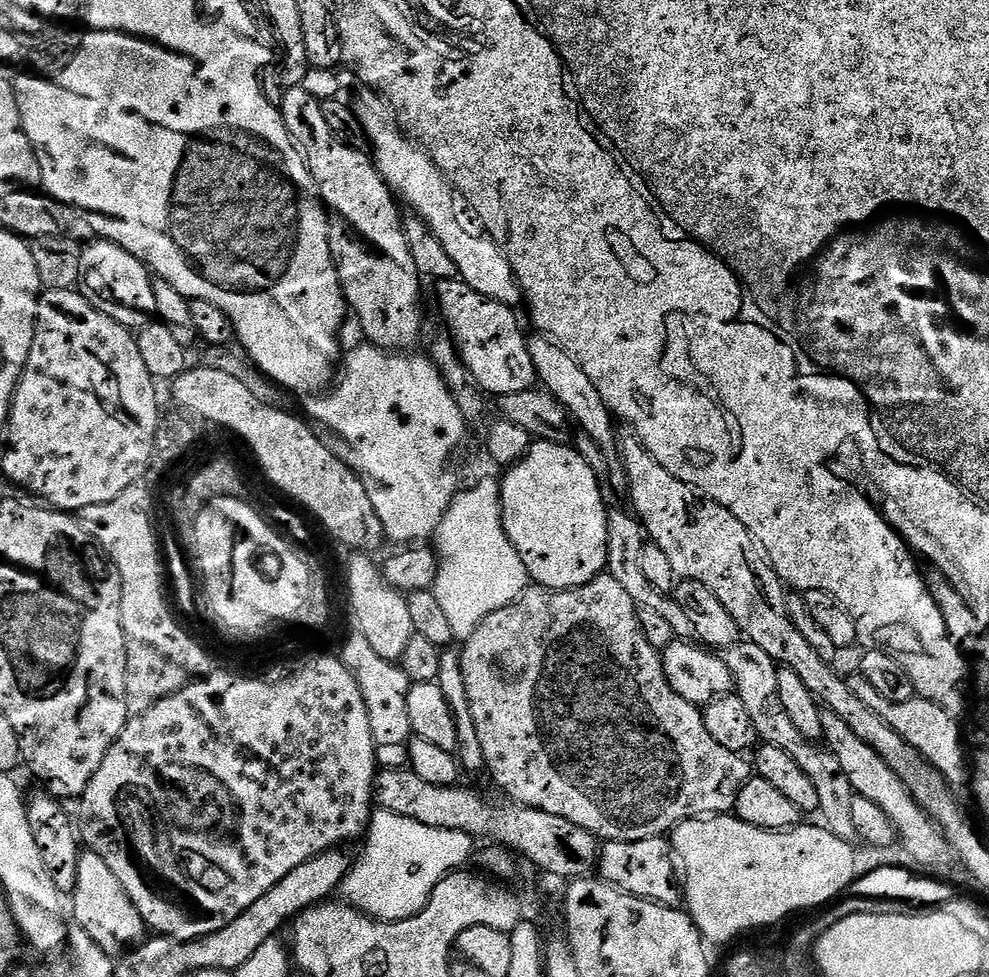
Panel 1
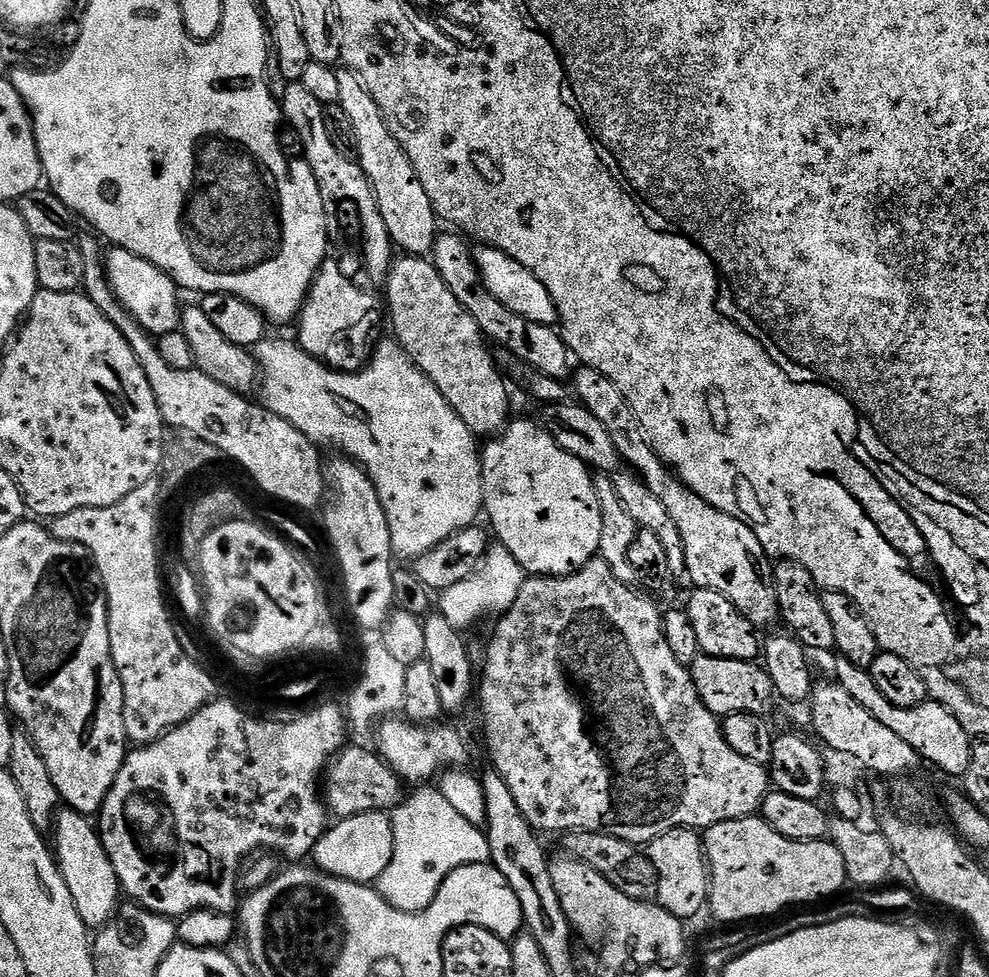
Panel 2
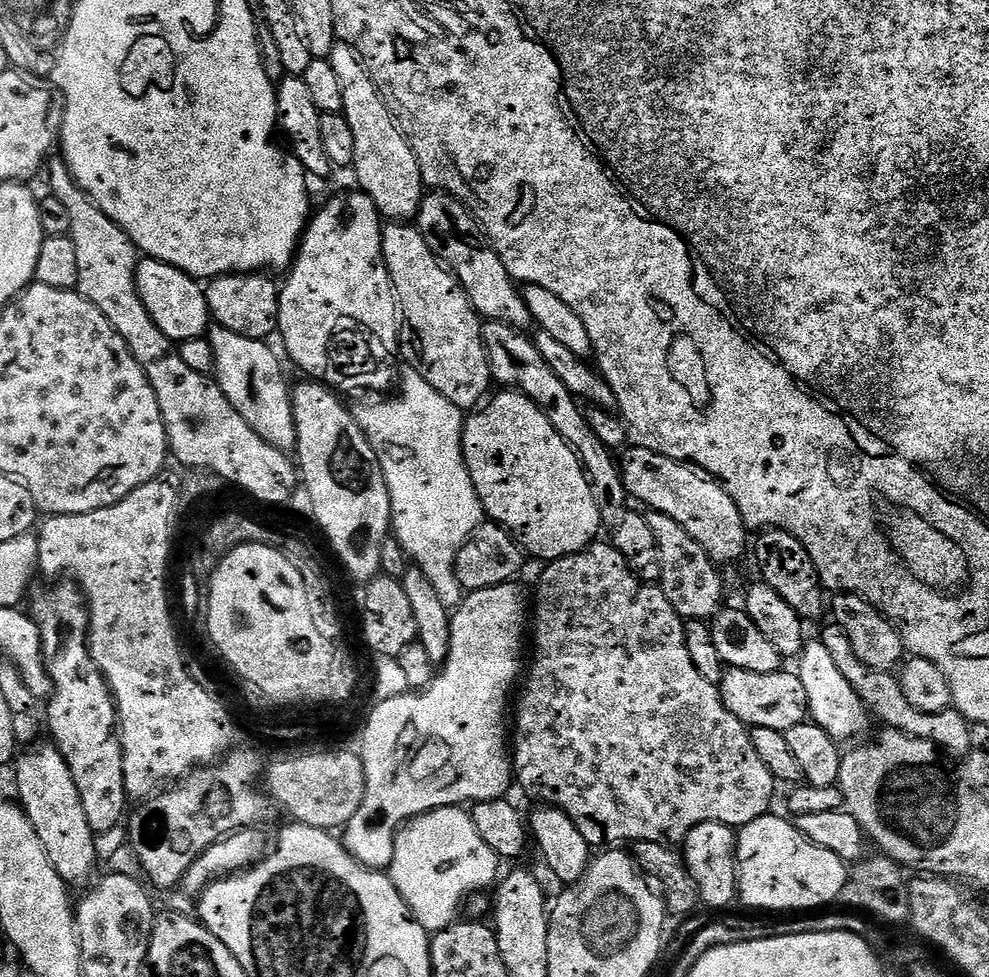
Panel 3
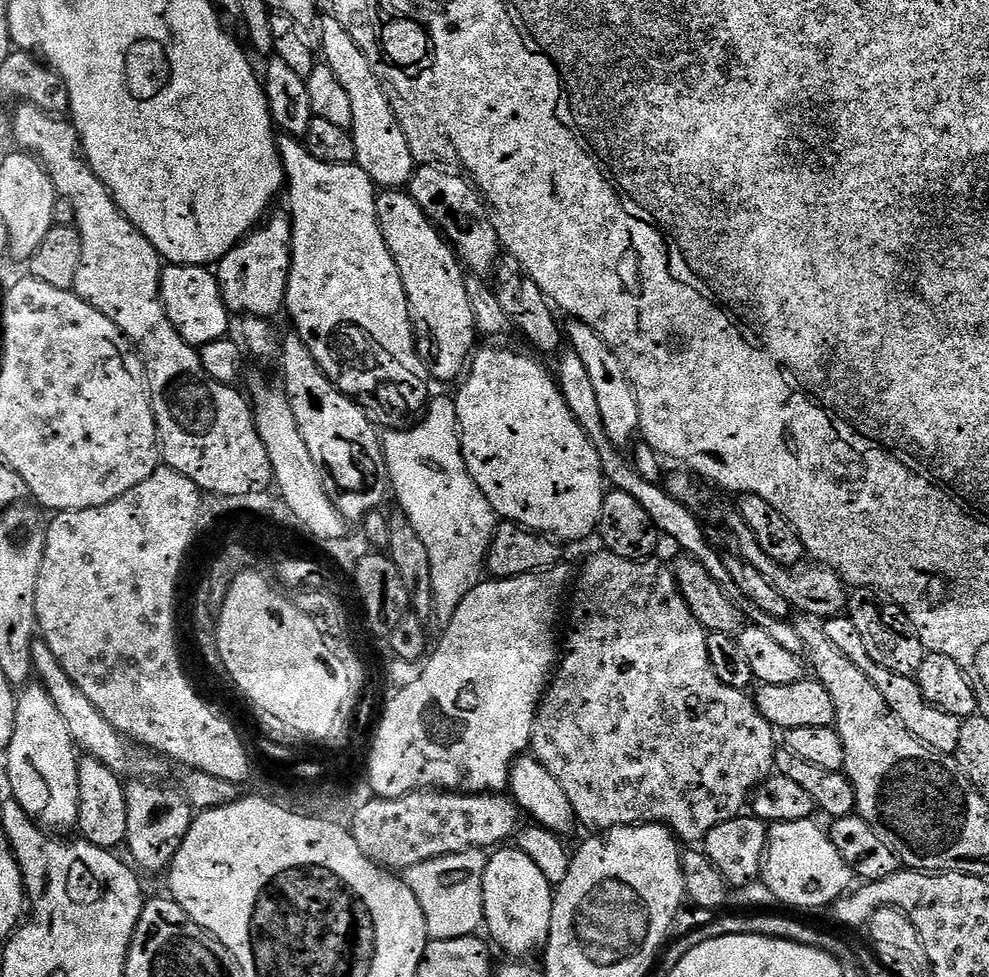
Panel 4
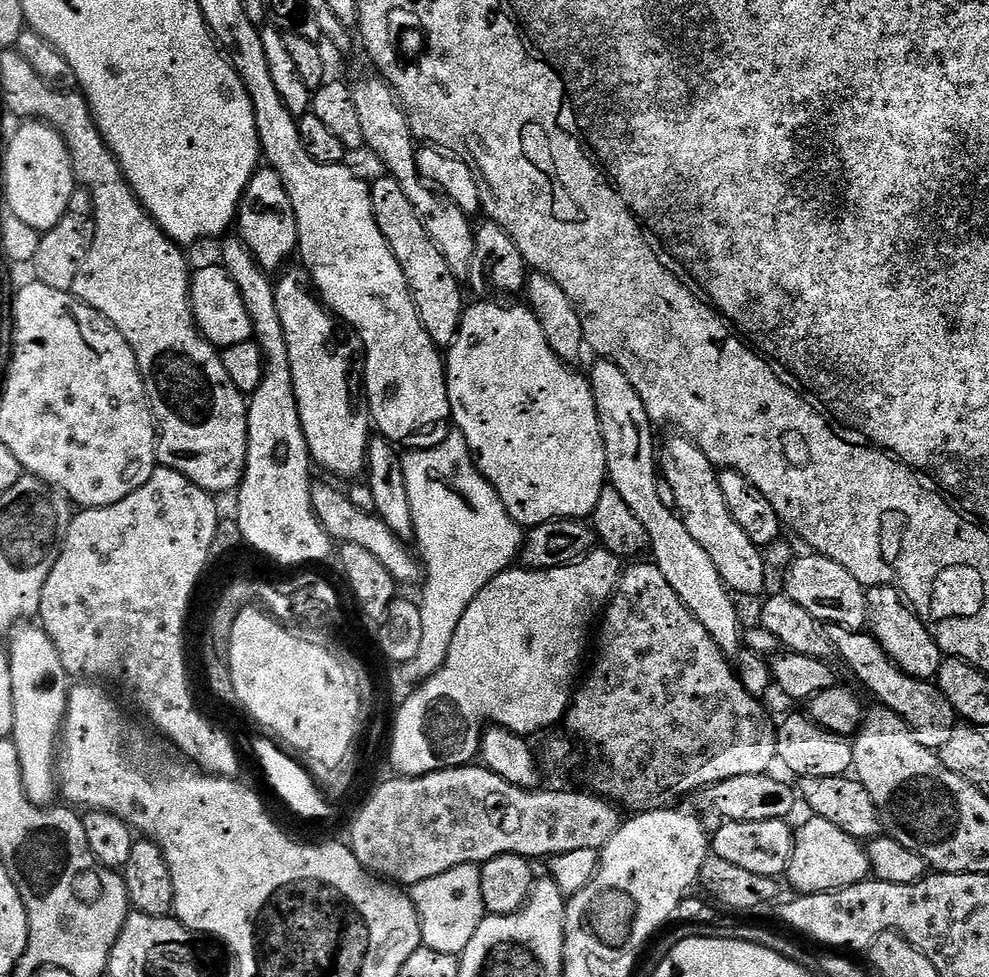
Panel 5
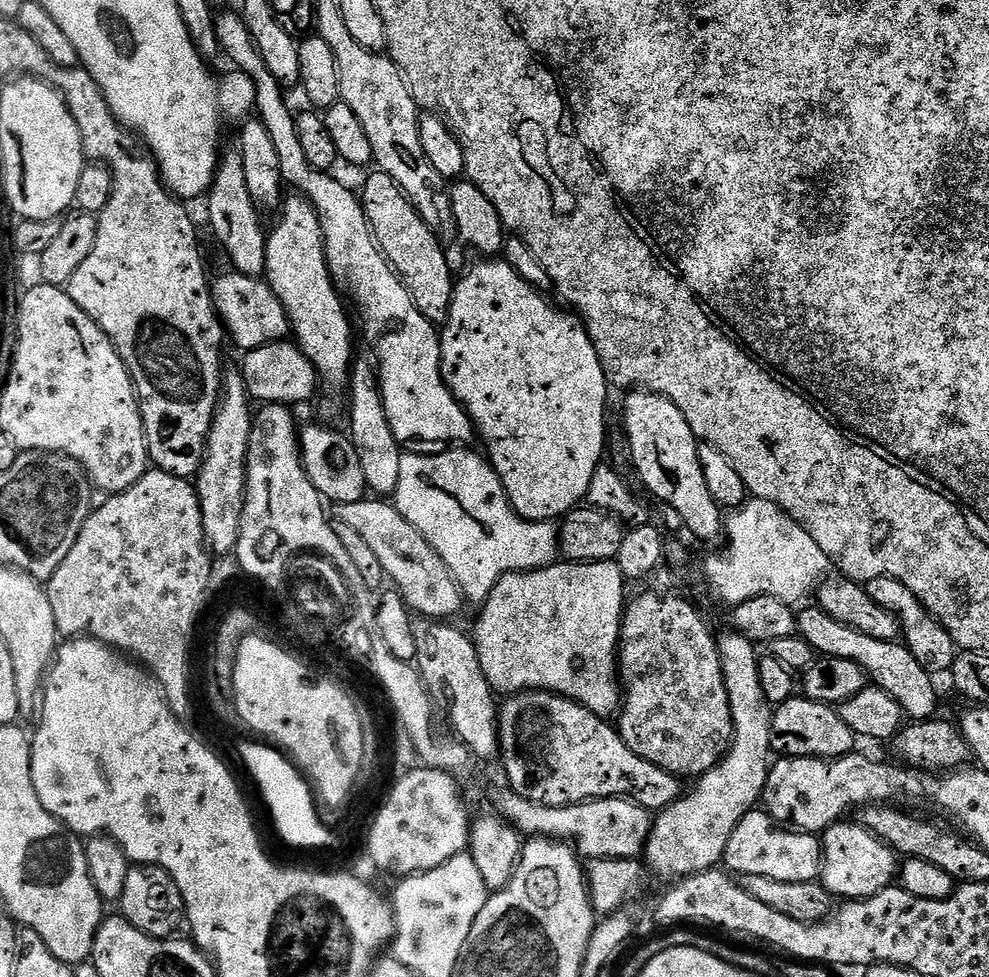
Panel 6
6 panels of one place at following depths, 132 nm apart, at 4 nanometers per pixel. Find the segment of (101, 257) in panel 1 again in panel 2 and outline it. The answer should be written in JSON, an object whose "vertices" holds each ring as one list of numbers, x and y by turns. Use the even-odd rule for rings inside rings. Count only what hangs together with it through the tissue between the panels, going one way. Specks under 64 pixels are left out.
{"vertices":[[115,246,107,249,104,269,120,305,148,331,149,336,159,338,179,329,182,292,162,269,146,262,146,258,138,258,138,254,130,254,130,250]]}

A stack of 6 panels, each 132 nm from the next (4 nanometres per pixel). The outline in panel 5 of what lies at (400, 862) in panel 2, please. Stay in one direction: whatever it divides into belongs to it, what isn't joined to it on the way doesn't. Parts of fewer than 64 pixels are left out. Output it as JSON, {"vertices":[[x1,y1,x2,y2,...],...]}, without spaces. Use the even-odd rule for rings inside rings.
{"vertices":[[463,864,446,870,434,878,411,885,412,905,420,915,420,938,423,947,438,950,442,954,456,956,464,951,466,942,474,938,474,930,484,921,486,909,482,902,480,868,475,864]]}

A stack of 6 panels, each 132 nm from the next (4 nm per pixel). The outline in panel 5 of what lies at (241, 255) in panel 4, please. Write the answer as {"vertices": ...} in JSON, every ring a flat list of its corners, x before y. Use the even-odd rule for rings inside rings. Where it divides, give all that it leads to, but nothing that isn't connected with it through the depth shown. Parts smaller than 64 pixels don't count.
{"vertices":[[261,166,250,178,240,200,240,210,234,221,238,235,254,254,258,266,269,274,276,274,289,263,288,255,297,251,300,239,298,238,298,218,294,214,294,202,290,202,290,194,286,194,286,186,282,182,282,174,276,168]]}

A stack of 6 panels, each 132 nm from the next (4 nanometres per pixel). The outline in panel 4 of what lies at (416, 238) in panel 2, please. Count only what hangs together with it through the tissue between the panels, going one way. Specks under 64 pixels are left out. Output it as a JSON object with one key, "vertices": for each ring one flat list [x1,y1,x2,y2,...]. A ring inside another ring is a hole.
{"vertices":[[331,14,321,15,318,20,320,44,324,47,323,63,334,70,338,82,346,86,346,95,350,98,350,107,354,114,351,126,356,151,356,165,366,174,370,174,373,184,380,190,400,190,412,181,412,173,417,162,412,156,410,142,398,122,392,109,393,97,383,80,378,78,376,69,370,66,366,54,350,38,346,26,338,22]]}

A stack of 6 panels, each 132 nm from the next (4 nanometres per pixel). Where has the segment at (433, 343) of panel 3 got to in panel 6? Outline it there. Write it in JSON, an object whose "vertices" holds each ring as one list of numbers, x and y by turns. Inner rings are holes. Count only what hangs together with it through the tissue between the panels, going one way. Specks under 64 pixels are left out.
{"vertices":[[379,170,364,184,364,192,359,193,360,203,364,205,364,213,368,224,372,227,372,237,380,247,380,253,388,259,400,281,406,286,414,306,430,323,443,326,448,320,452,305,454,275,448,265,448,256,440,245,437,233,414,210,414,206,406,198,406,194,390,178,390,174]]}

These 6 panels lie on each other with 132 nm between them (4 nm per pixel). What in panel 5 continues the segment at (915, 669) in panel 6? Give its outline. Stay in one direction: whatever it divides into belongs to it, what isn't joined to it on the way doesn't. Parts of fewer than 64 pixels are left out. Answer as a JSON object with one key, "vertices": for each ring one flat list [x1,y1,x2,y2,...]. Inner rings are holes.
{"vertices":[[837,624,827,625,826,631,832,643,833,653,844,659,844,664,877,696,879,703,885,708,894,710,902,719,912,727,913,732,947,733,956,727,958,717,954,706,942,694,942,690,931,680,919,680,910,678,893,660,882,650,882,646,867,631,851,632,849,628,843,628]]}

